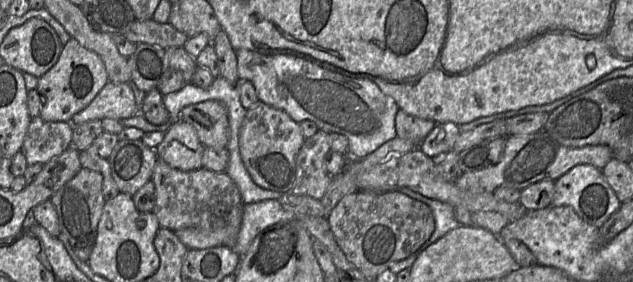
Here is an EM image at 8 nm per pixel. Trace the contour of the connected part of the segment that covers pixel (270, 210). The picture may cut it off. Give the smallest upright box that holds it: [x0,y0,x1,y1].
[233,199,295,257]

